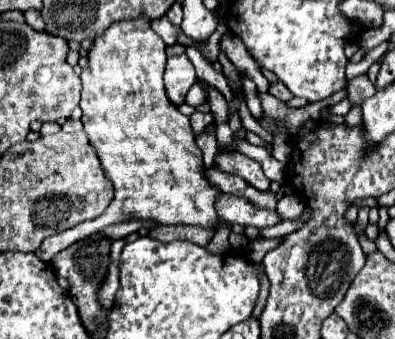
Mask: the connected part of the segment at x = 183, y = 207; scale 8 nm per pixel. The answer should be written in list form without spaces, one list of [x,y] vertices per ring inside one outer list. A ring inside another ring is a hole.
[[[145,17],[137,21],[113,23],[101,37],[95,39],[95,45],[89,51],[89,65],[81,73],[81,121],[85,125],[85,133],[91,145],[97,151],[107,179],[115,187],[115,197],[101,217],[75,225],[59,235],[47,237],[35,251],[39,259],[51,261],[55,253],[79,241],[83,235],[95,233],[107,225],[123,221],[151,221],[155,225],[199,225],[203,229],[219,227],[219,215],[215,209],[215,199],[219,197],[219,191],[215,189],[215,185],[209,183],[205,175],[201,151],[195,145],[195,135],[191,131],[189,117],[183,115],[175,105],[171,105],[171,101],[167,101],[163,89],[165,61],[165,43],[159,35],[153,33]]]

